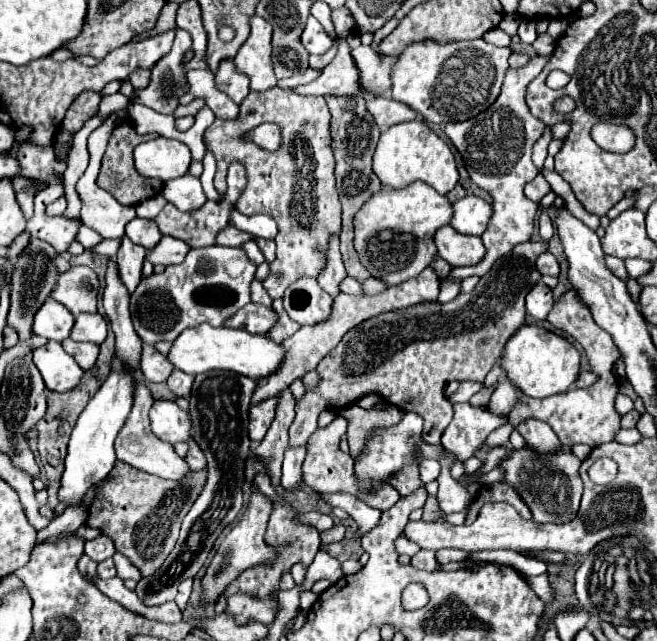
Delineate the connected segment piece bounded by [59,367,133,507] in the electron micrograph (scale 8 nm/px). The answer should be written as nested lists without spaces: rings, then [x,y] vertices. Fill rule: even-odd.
[[[115,367],[109,379],[101,385],[101,389],[91,397],[89,405],[81,411],[77,425],[73,427],[73,433],[71,433],[71,441],[65,457],[65,471],[59,487],[59,503],[63,503],[65,507],[81,505],[91,485],[97,485],[111,473],[115,465],[113,441],[131,411],[131,405],[133,405],[131,397],[133,397],[133,379],[125,375],[123,367]]]

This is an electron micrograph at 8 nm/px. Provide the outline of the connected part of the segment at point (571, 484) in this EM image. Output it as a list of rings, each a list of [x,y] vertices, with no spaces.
[[[527,447],[521,451],[513,451],[511,457],[501,463],[505,469],[503,481],[509,481],[513,487],[519,489],[519,495],[525,499],[533,513],[535,523],[567,523],[577,515],[583,483],[579,477],[581,461],[569,453],[561,451],[561,455],[533,455]]]

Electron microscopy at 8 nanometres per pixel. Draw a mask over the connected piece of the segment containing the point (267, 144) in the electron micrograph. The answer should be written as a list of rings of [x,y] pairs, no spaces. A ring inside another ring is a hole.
[[[263,123],[261,127],[251,131],[251,139],[265,149],[277,149],[279,147],[279,127],[273,123]]]

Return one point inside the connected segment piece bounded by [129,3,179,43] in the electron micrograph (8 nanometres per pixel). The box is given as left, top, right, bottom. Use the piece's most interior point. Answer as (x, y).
(166, 21)

